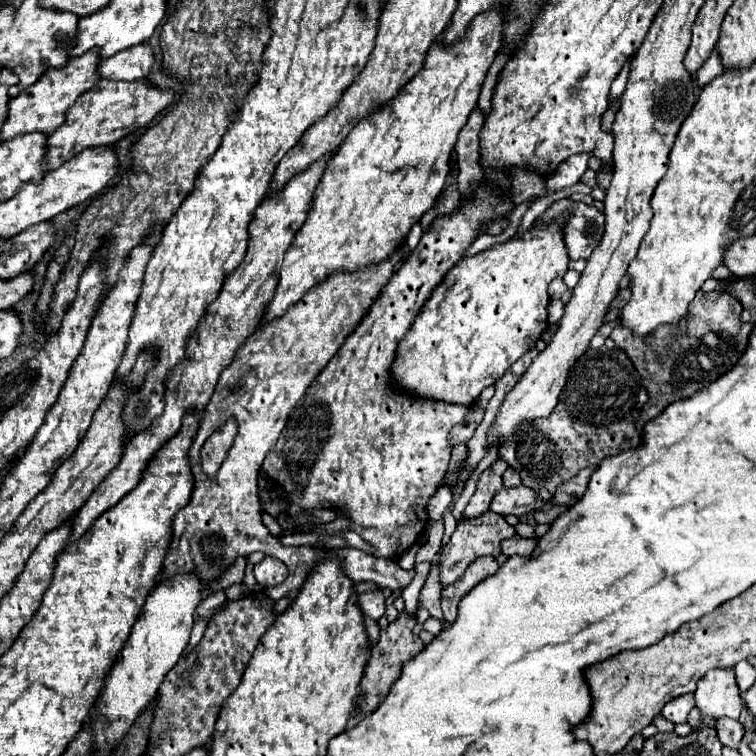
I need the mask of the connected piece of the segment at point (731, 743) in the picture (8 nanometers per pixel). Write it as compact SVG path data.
M718 720L716 730L718 730L718 740L722 742L722 746L728 746L734 750L740 748L744 726L738 720Z

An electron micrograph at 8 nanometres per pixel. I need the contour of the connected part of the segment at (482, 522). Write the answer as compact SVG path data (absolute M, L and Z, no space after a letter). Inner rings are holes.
M484 512L482 516L478 518L472 518L472 520L462 520L456 528L456 532L452 534L450 542L444 546L442 554L440 554L440 562L438 562L438 570L440 570L440 584L446 588L448 584L454 584L464 572L466 568L480 556L500 556L500 542L504 538L510 538L510 536L516 536L516 530L498 514L494 512Z

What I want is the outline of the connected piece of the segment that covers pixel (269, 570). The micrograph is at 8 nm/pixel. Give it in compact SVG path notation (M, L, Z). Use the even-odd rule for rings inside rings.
M266 556L262 562L258 562L254 566L254 576L262 586L276 586L276 584L282 584L286 580L288 568L278 558Z

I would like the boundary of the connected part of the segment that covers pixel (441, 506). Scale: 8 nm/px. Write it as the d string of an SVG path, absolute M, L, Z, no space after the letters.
M442 486L434 494L434 498L428 502L428 516L430 516L430 520L442 520L442 514L450 506L450 502L452 502L452 490Z

